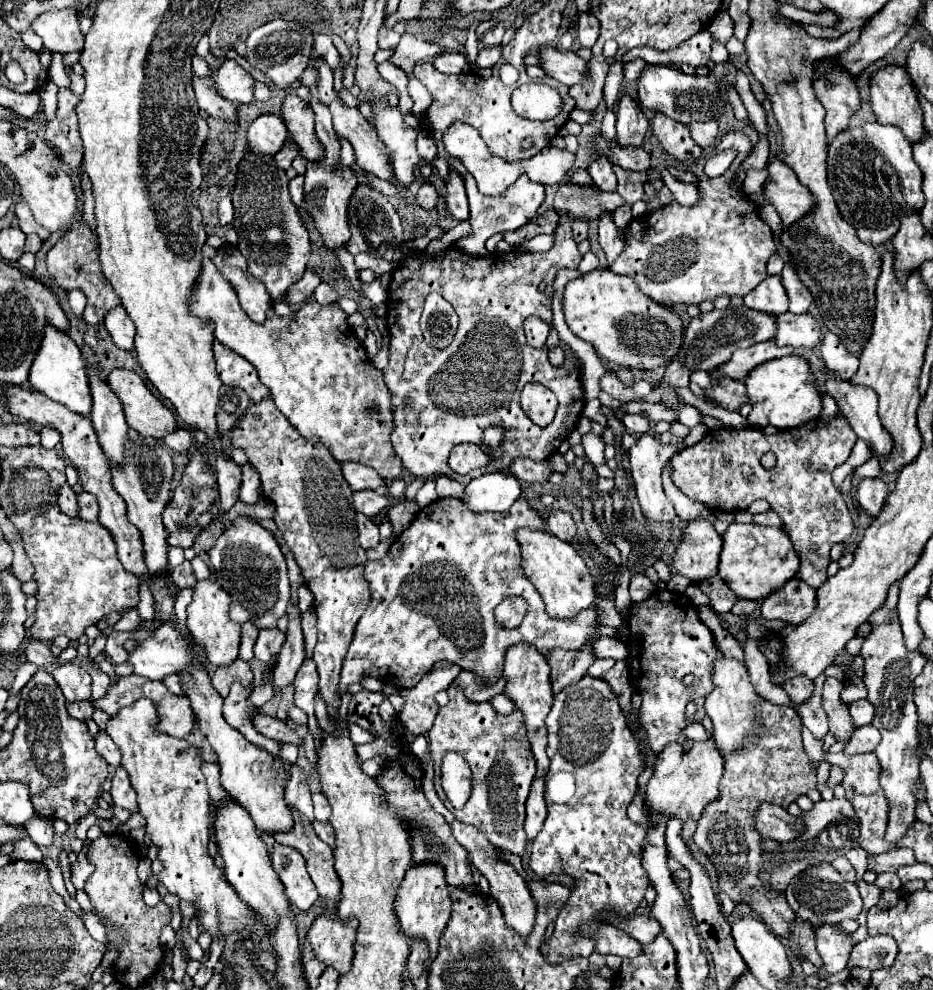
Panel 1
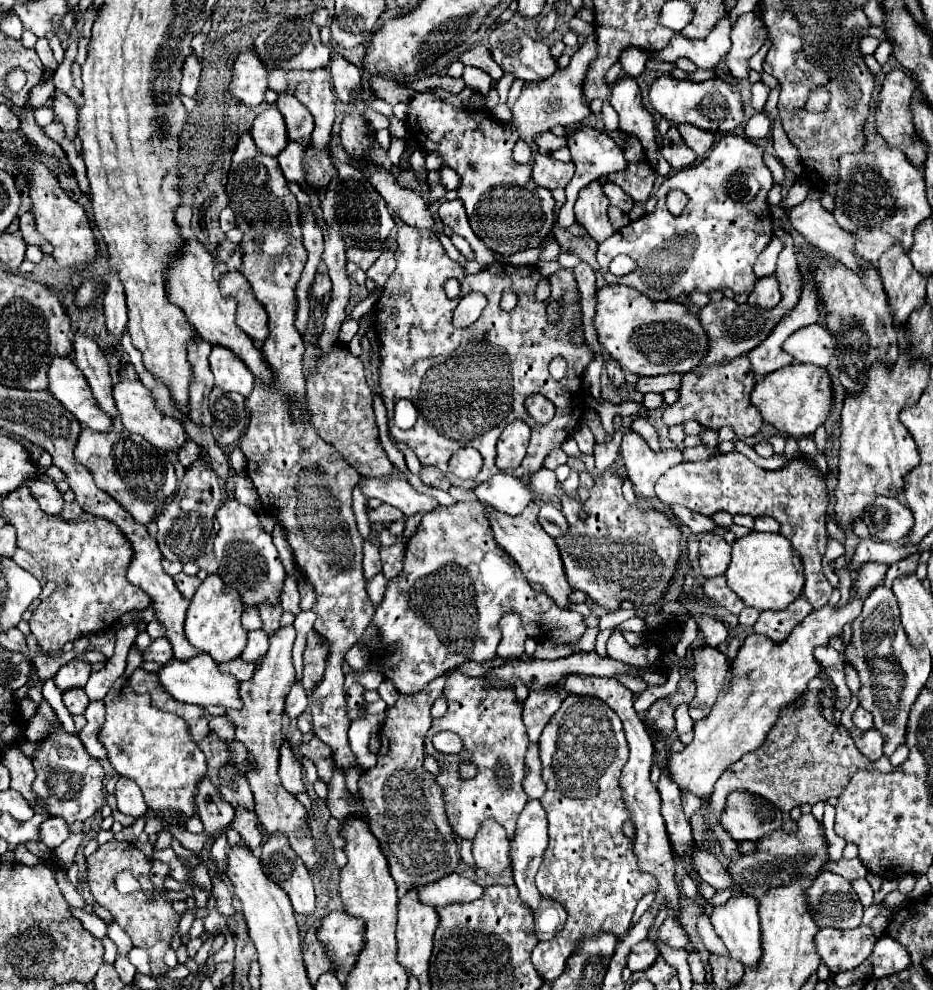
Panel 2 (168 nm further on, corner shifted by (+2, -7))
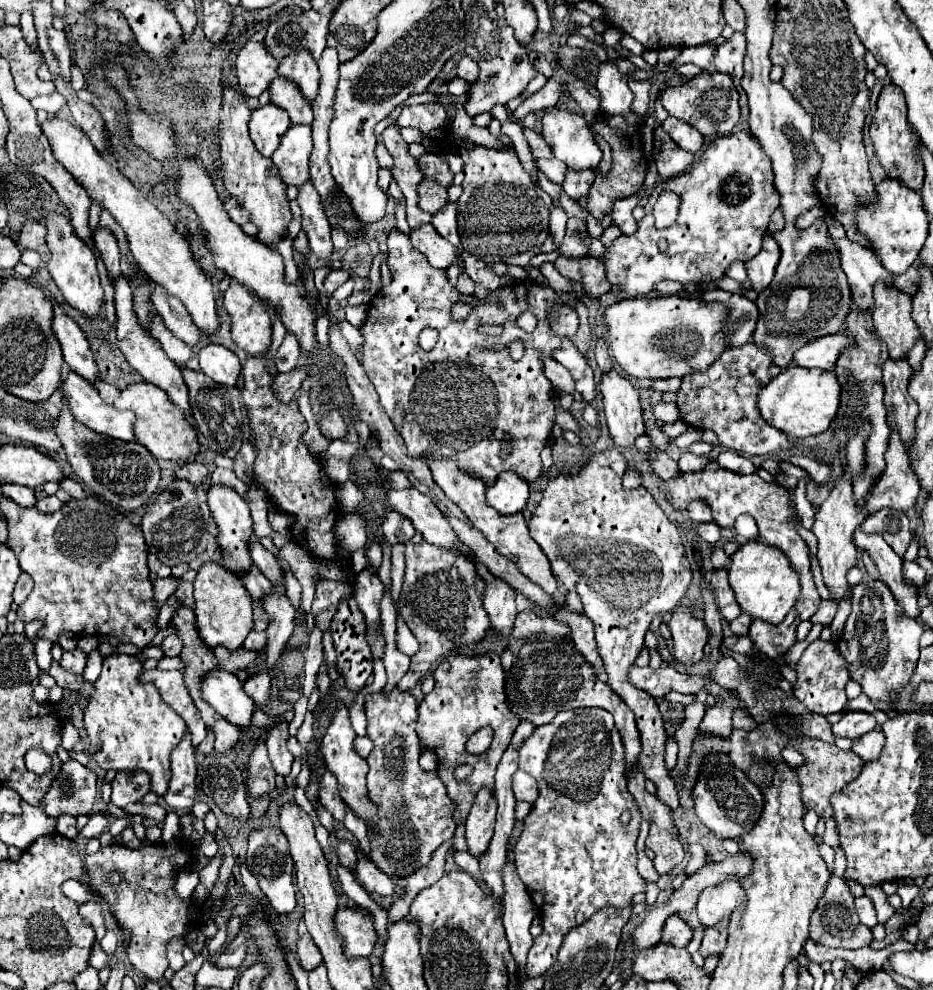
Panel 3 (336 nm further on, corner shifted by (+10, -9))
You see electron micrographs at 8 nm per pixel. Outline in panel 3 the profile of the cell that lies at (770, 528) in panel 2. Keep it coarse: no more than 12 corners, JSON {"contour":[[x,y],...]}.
{"contour":[[739,515],[733,529],[743,539],[759,539],[751,515]]}

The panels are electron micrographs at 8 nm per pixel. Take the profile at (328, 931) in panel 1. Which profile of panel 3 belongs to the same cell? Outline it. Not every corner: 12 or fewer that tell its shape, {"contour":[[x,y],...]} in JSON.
{"contour":[[339,909],[335,931],[347,957],[369,957],[377,935],[363,909]]}

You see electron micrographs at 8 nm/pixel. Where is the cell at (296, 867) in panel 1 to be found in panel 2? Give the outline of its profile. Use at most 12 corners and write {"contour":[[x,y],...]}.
{"contour":[[283,833],[261,845],[265,875],[291,899],[293,911],[315,911],[305,863]]}

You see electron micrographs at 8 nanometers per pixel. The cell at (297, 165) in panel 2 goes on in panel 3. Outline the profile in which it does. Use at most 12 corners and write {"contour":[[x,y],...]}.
{"contour":[[291,125],[273,153],[285,185],[309,181],[311,127]]}

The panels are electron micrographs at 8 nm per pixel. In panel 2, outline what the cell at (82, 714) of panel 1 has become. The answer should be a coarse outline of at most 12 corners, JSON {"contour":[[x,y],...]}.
{"contour":[[69,689],[63,701],[71,715],[83,715],[89,697],[83,689]]}

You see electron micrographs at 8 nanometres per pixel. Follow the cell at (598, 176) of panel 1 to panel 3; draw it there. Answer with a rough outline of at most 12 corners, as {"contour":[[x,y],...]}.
{"contour":[[637,197],[613,203],[611,217],[621,233],[635,233],[631,211]]}

